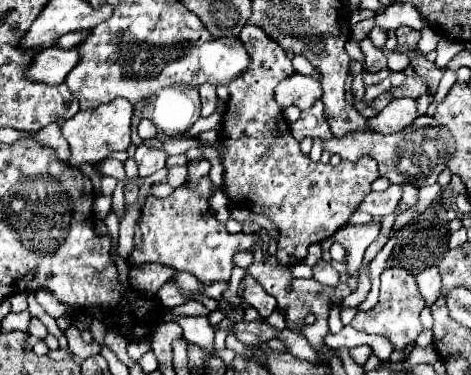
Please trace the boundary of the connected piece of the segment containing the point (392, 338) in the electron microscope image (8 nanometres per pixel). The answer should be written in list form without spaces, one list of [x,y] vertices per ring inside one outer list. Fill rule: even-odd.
[[[386,269],[382,273],[382,287],[380,287],[380,299],[378,303],[370,309],[370,311],[360,311],[354,321],[350,323],[354,329],[364,331],[364,333],[376,333],[386,337],[392,347],[404,349],[408,345],[412,345],[416,341],[416,337],[422,331],[422,323],[420,323],[420,311],[424,309],[424,299],[416,287],[414,275],[408,273],[406,269]]]

